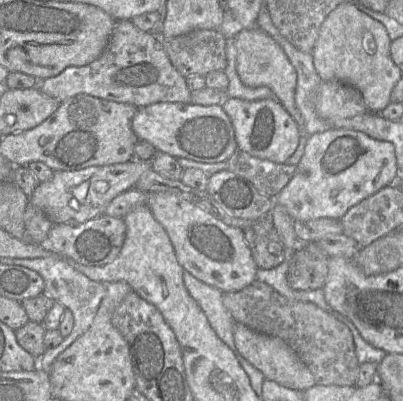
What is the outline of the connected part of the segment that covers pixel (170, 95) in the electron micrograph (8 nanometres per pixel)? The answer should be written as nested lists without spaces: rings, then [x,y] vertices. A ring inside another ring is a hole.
[[[116,20],[106,48],[93,62],[67,67],[54,77],[39,80],[37,88],[60,103],[78,94],[89,94],[137,108],[160,102],[191,103],[192,92],[185,77],[172,65],[161,38],[140,30],[130,20]]]

